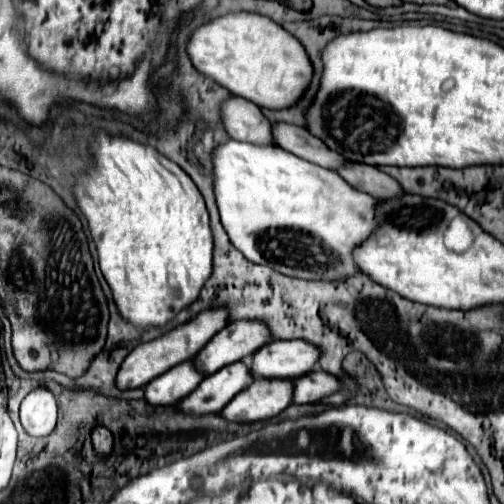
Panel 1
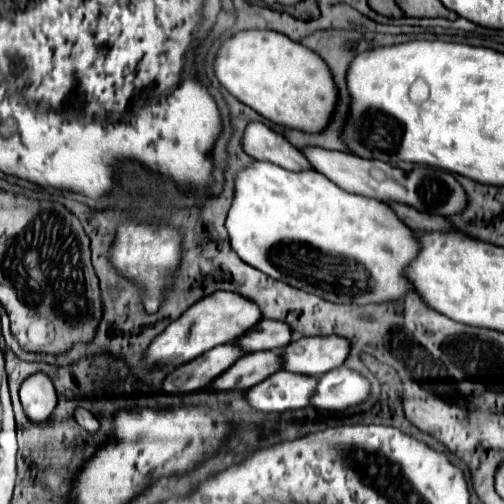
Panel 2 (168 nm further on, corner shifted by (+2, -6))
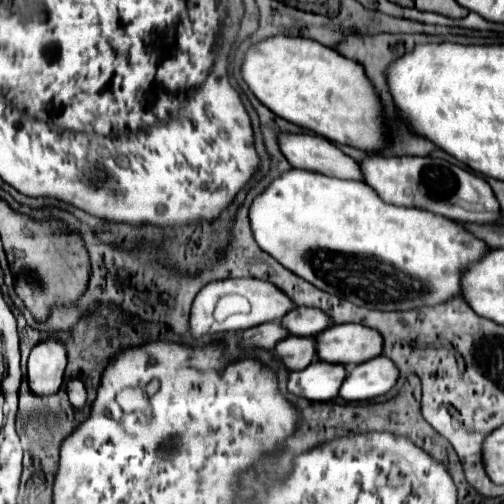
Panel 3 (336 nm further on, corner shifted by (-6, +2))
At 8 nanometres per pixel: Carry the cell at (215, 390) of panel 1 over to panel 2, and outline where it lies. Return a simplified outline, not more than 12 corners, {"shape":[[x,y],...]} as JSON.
{"shape":[[252,352],[220,374],[212,390],[246,390],[280,370],[274,352]]}

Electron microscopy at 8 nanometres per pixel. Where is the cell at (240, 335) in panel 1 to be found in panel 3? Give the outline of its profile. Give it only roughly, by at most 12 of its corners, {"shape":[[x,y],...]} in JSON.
{"shape":[[298,306],[282,324],[296,336],[316,336],[332,326],[320,308]]}

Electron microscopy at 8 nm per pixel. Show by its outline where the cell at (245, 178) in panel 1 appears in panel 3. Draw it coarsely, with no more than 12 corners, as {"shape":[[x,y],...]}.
{"shape":[[298,168],[258,246],[328,294],[402,312],[460,296],[488,244]]}

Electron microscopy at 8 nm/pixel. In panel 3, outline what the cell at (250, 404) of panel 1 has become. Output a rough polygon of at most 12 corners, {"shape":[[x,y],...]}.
{"shape":[[316,360],[290,374],[288,390],[324,402],[338,396],[344,364]]}

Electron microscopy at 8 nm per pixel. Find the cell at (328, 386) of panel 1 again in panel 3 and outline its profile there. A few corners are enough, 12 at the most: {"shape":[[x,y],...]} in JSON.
{"shape":[[388,356],[348,372],[340,398],[358,402],[394,388],[400,372]]}

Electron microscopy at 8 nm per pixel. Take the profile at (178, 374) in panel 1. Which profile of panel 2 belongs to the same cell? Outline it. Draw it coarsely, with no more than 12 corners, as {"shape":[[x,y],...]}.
{"shape":[[216,346],[170,372],[162,392],[206,388],[242,352]]}

